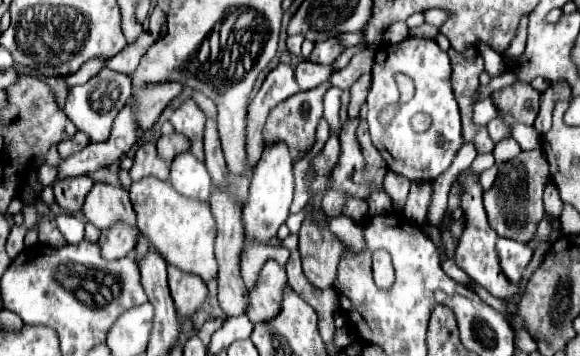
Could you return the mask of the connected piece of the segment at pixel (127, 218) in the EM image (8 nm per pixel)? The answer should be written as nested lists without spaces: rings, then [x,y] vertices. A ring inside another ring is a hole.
[[[96,182],[92,186],[84,200],[82,214],[90,224],[98,228],[110,228],[110,224],[116,220],[136,224],[136,212],[130,204],[128,190],[104,182]]]

